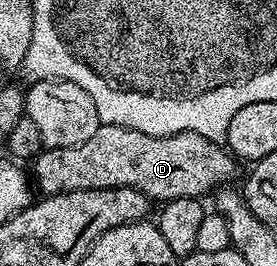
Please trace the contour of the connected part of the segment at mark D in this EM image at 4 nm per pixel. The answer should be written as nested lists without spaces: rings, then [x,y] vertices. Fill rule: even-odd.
[[[103,123],[84,145],[39,151],[32,166],[33,186],[37,190],[39,187],[43,196],[127,187],[144,193],[152,201],[165,201],[209,196],[231,182],[236,160],[225,146],[213,143],[208,137],[200,137],[200,133],[145,135],[136,129]]]

